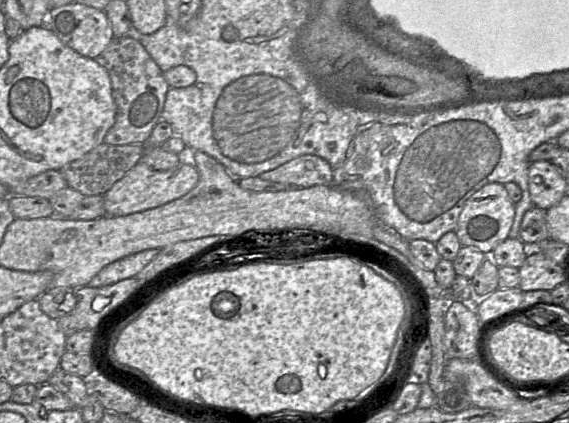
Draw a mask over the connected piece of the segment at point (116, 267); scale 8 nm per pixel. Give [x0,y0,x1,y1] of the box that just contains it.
[88,248,160,288]

